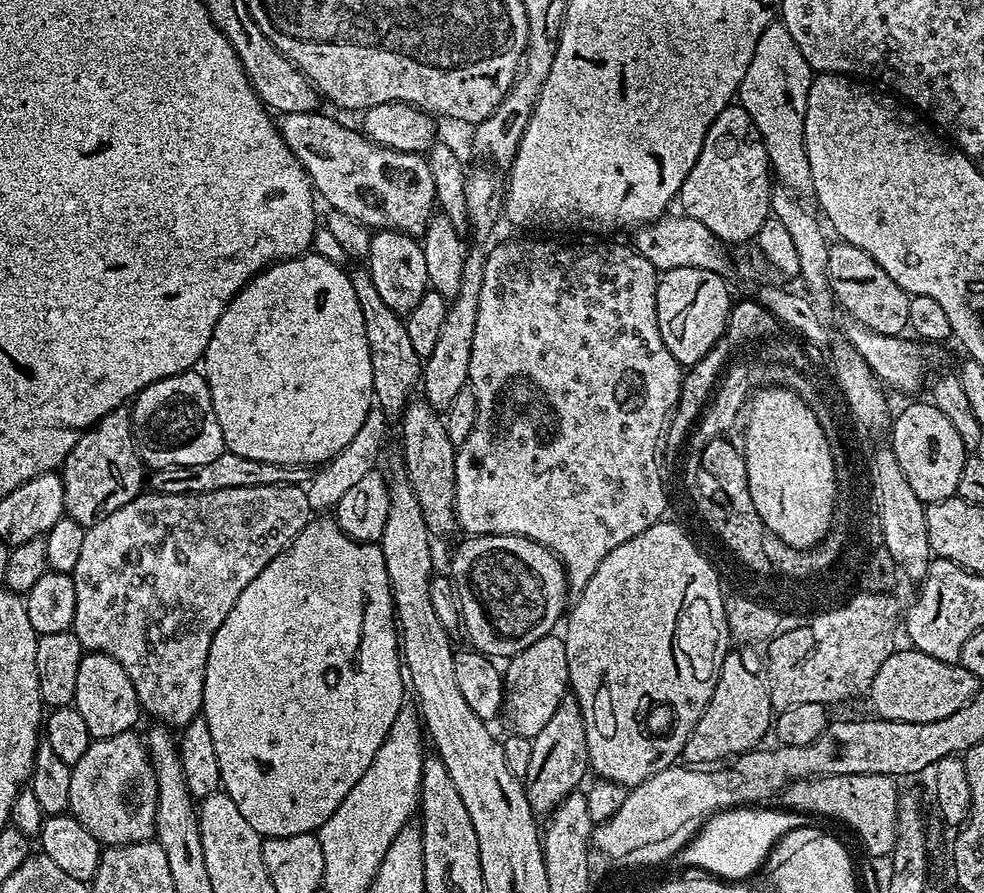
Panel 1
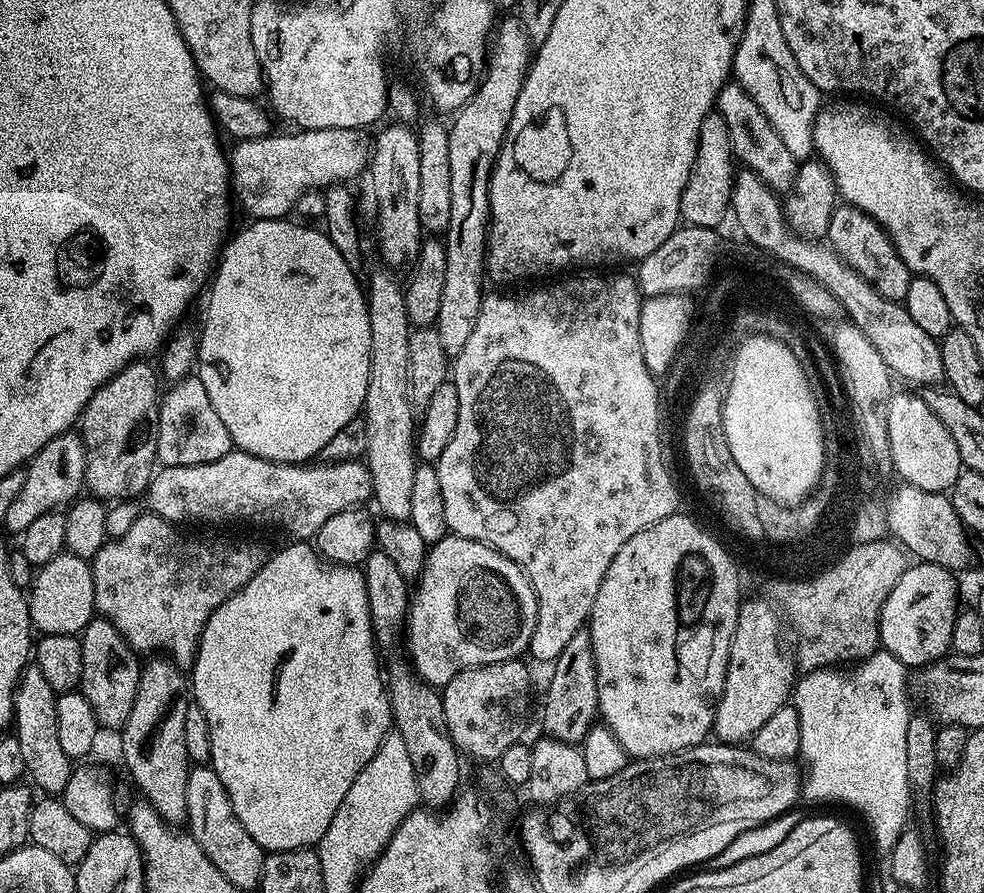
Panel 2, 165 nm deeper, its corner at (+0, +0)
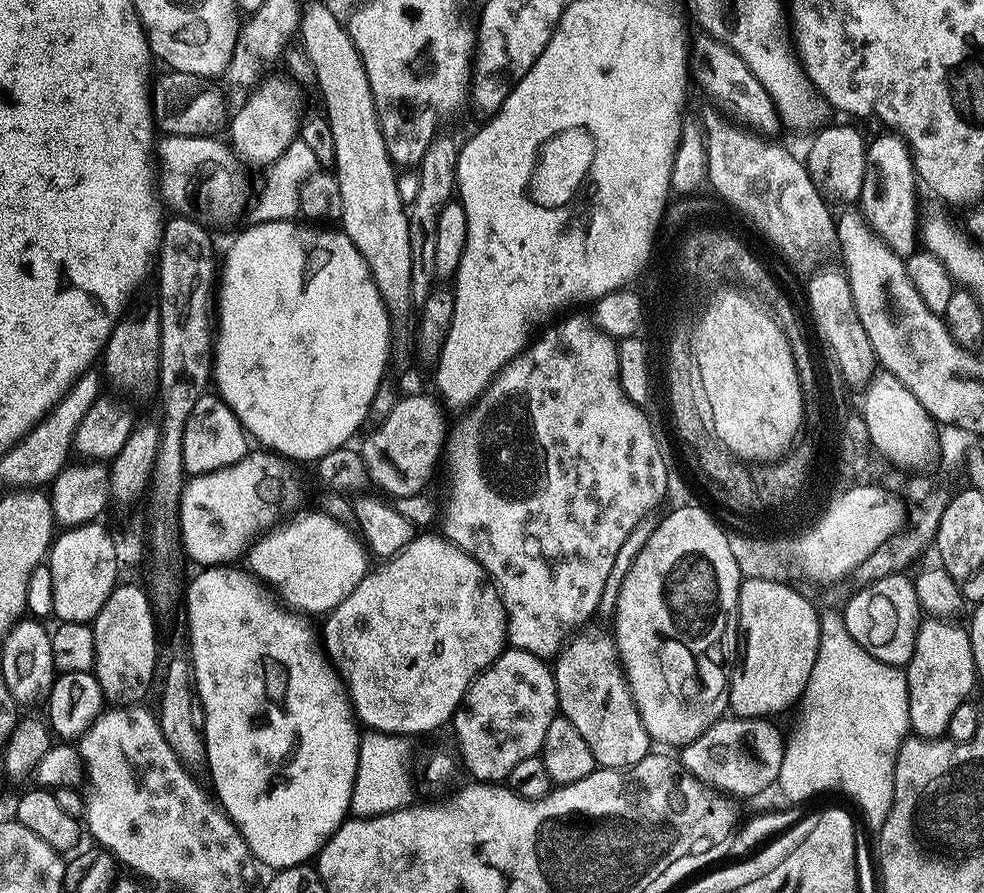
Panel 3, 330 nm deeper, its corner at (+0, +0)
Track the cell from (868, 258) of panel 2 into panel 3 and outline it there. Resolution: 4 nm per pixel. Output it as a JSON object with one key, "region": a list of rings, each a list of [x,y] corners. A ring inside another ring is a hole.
{"region":[[[884,134],[866,144],[866,170],[862,178],[862,190],[858,212],[865,225],[881,239],[894,254],[905,258],[918,251],[918,220],[916,224],[916,188],[918,177],[912,167],[912,153],[904,139],[895,134]]]}

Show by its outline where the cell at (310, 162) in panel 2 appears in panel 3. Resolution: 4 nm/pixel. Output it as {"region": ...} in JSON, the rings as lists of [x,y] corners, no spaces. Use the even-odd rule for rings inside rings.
{"region":[[[165,135],[158,144],[159,195],[169,209],[187,210],[205,226],[232,224],[243,212],[245,215],[250,204],[248,180],[240,162],[241,157],[216,136]]]}

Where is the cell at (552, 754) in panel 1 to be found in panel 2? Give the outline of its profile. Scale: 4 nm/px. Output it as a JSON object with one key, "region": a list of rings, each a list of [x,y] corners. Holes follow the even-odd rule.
{"region":[[[581,630],[570,638],[570,642],[562,649],[562,654],[551,665],[552,677],[548,680],[548,693],[544,696],[544,728],[549,737],[567,744],[583,745],[586,734],[598,720],[598,682],[596,681],[596,663],[592,639],[586,630]]]}

